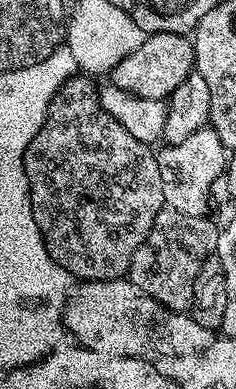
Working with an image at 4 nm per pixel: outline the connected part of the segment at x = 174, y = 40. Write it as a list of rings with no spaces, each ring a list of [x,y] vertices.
[[[152,32],[144,35],[141,46],[137,46],[137,50],[133,50],[133,54],[129,54],[117,62],[117,66],[112,68],[109,73],[109,80],[110,83],[116,84],[118,88],[137,98],[166,101],[171,92],[177,90],[177,86],[181,86],[181,82],[185,82],[185,78],[189,78],[189,74],[194,71],[195,45],[190,35],[182,32]]]

